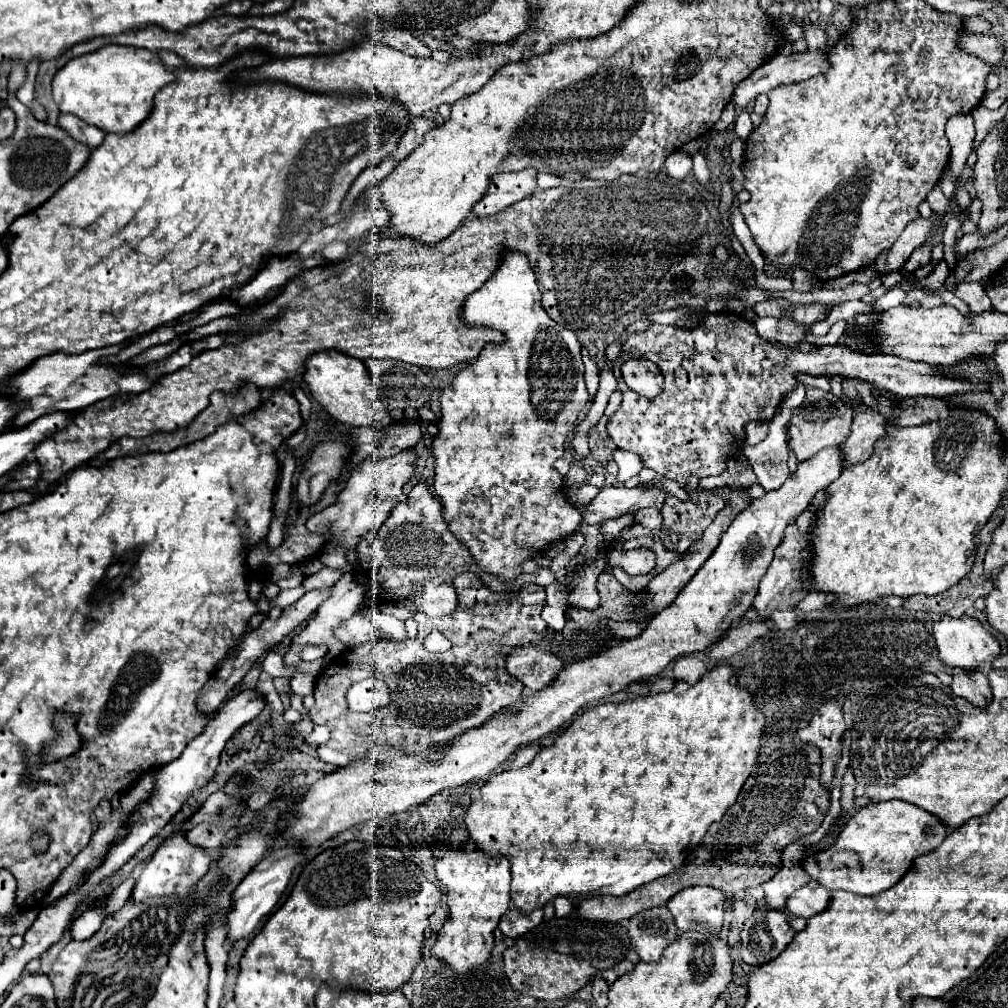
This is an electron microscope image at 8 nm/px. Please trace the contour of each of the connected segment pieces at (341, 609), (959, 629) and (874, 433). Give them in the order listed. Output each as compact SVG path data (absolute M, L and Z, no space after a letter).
M345 573L345 575L343 575L343 577L331 587L331 595L319 605L319 609L317 609L313 621L311 621L311 623L309 623L309 625L307 625L307 627L305 627L295 639L293 639L291 651L285 655L285 663L289 663L289 665L299 665L299 663L301 663L299 651L301 651L301 647L307 645L307 643L325 643L325 645L329 647L327 657L335 657L335 655L339 655L339 653L343 651L343 645L333 637L333 629L335 629L337 625L341 625L345 619L349 619L351 613L355 613L355 611L359 609L361 601L363 601L363 587L355 583L355 579L353 579L351 573Z
M943 617L939 623L933 625L933 637L935 637L935 643L937 643L937 651L939 651L939 659L947 665L947 667L953 667L953 669L963 669L967 673L973 673L977 671L983 663L993 663L995 657L999 655L1001 647L999 647L999 641L973 617L959 617L959 619L953 619L953 617Z
M875 411L857 413L853 417L851 435L841 445L845 455L845 465L853 465L869 459L873 453L875 441L879 441L879 437L883 437L883 433L887 433L889 427L891 427L891 421Z

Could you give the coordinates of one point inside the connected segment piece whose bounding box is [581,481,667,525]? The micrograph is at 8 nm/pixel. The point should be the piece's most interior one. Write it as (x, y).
(612, 502)

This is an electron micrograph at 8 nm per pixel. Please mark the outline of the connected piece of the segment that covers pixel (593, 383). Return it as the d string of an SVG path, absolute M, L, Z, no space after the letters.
M583 349L583 363L585 363L585 385L587 385L587 391L589 391L589 401L593 401L597 389L599 389L599 369L597 365L589 359L587 351Z

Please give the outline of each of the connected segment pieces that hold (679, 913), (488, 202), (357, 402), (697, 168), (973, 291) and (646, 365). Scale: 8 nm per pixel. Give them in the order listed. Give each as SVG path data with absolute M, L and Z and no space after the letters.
M687 887L669 903L679 931L713 931L719 933L725 925L723 911L731 897L711 887Z
M523 169L517 173L499 173L491 179L489 191L483 195L483 199L475 205L477 217L495 215L509 205L521 201L523 197L529 197L537 191L537 169Z
M315 353L315 357L307 357L303 381L307 383L313 399L323 405L323 409L335 423L343 427L375 427L375 429L385 429L391 425L391 417L383 409L373 389L369 369L363 361L355 361L355 357L343 357L343 353Z
M697 151L697 153L691 155L691 159L693 159L693 173L695 173L695 179L697 179L699 183L709 183L711 173L709 173L709 167L707 167L707 159L705 159L705 155L703 155L701 151Z
M963 283L955 287L955 295L959 299L963 299L971 311L975 313L983 313L987 309L991 309L991 299L987 297L983 283Z
M629 359L621 367L621 373L623 373L623 381L627 383L627 387L645 397L655 397L663 387L663 375L659 367L651 361Z

